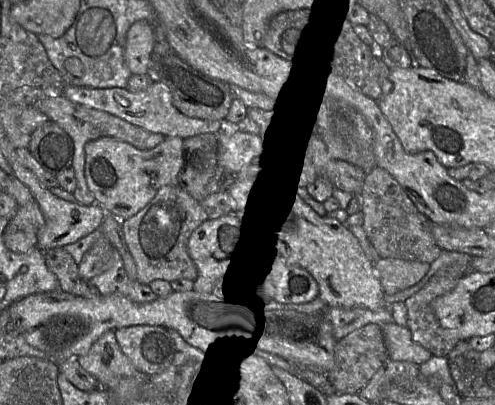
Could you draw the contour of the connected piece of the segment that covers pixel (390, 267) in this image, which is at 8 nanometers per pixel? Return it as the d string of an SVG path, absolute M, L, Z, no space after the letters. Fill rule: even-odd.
M378 257L372 262L384 295L392 295L419 282L428 263L405 258Z

